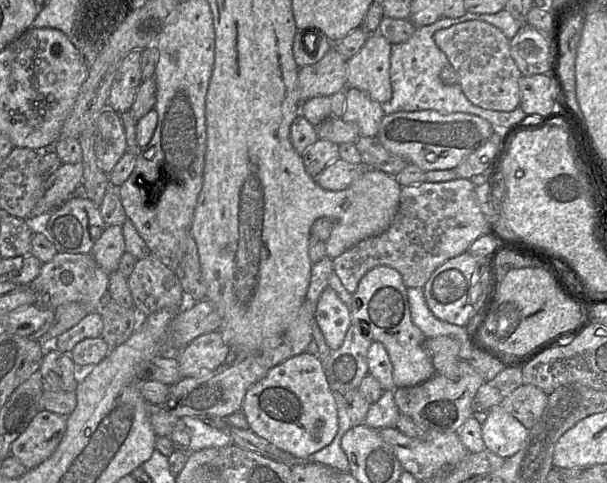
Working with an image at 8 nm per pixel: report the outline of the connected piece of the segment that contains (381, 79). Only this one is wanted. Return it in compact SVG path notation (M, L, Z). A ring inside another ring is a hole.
M378 32L368 36L357 54L347 60L347 87L367 93L383 105L392 99L390 54L392 45Z

